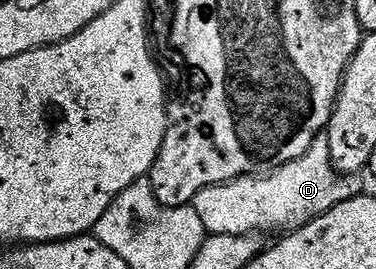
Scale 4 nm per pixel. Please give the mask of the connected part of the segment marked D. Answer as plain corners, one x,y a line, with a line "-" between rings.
321,133
315,136
314,140
308,145
302,155
293,159
290,163
283,163
271,175
266,175
263,179
250,179
254,177
236,177
224,184
211,184
209,187
203,187
197,192
198,196
192,199
192,206
196,209
196,213
200,213
200,221
204,221
207,232
212,235
254,235
262,233
258,231
282,231
281,233
289,233
298,231
301,227
307,227
316,217
320,217
324,213
331,211
336,205
340,205
344,201
348,201
353,195
359,194
360,187
354,183
349,183
349,178
343,177
339,172
334,170
334,162
330,160
330,137
329,134

